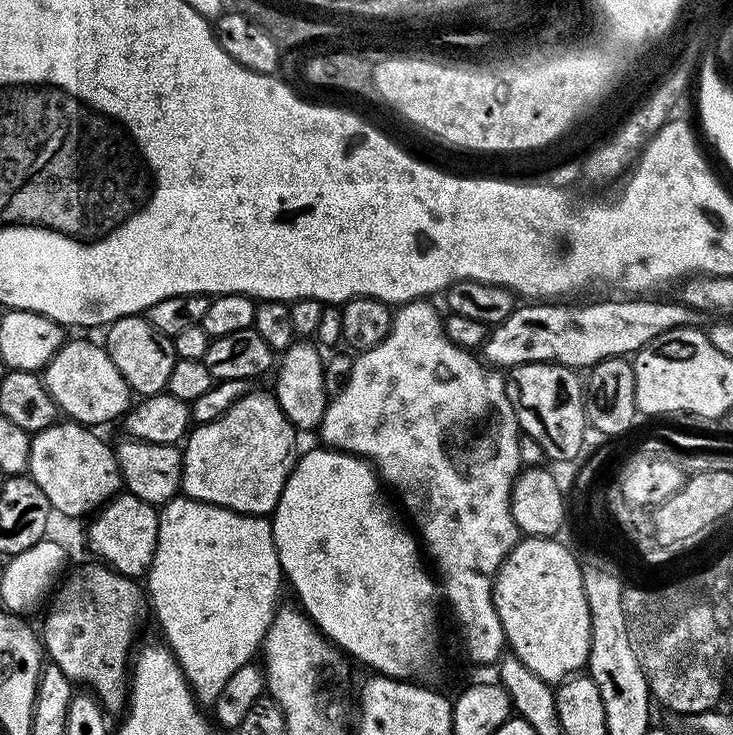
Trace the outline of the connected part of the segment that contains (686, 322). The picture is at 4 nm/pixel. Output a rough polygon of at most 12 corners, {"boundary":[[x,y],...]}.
{"boundary":[[679,299],[524,302],[485,364],[590,370],[699,325]]}

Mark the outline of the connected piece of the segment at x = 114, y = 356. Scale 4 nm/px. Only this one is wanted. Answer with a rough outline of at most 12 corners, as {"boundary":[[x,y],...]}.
{"boundary":[[144,314],[107,325],[102,347],[137,397],[167,389],[171,336]]}

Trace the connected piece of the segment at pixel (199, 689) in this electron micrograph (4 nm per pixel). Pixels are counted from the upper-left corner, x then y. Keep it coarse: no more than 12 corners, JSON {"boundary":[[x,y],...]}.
{"boundary":[[178,494],[150,612],[216,703],[278,611],[271,519]]}

